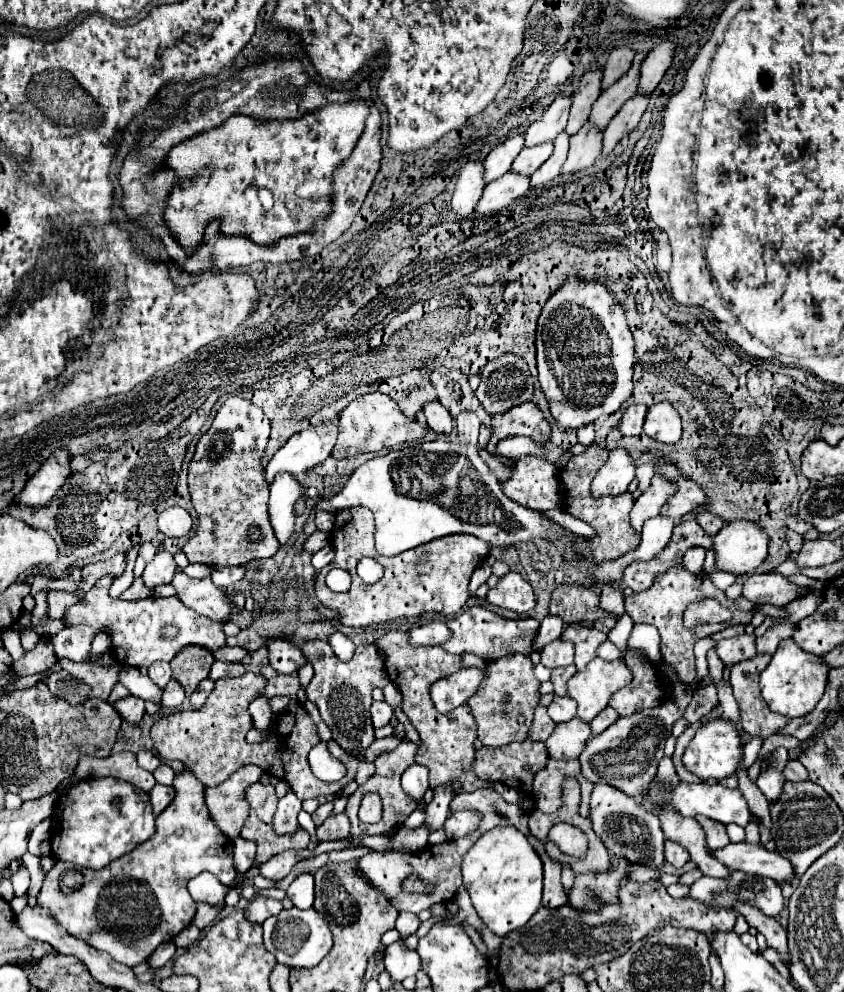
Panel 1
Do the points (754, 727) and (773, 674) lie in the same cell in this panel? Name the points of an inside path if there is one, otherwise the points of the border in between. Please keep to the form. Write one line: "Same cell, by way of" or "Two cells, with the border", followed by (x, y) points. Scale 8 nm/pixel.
Two cells, with the border (771, 656), (768, 666), (760, 673), (759, 686), (761, 687), (764, 701), (773, 712)

